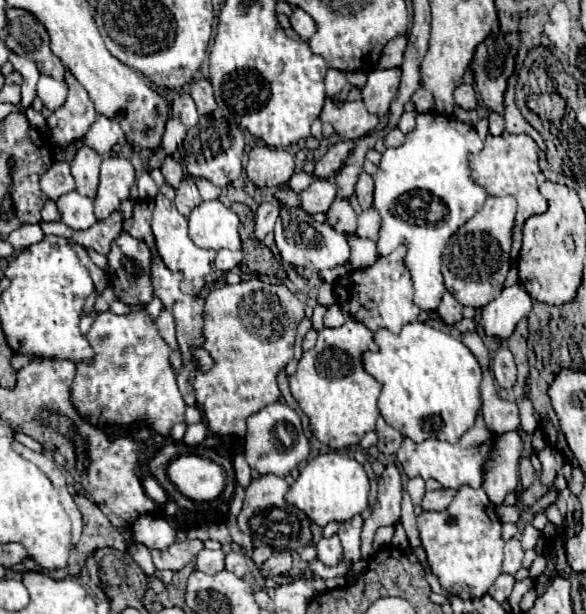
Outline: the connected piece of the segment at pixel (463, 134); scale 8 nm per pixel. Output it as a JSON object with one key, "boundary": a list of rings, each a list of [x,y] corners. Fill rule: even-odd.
{"boundary":[[[419,112],[417,126],[409,134],[405,134],[405,142],[397,148],[387,148],[379,170],[375,172],[375,202],[373,206],[381,212],[383,224],[379,230],[377,250],[381,256],[387,254],[387,246],[399,246],[403,242],[409,244],[409,252],[405,264],[413,278],[415,288],[415,304],[425,312],[435,312],[441,304],[441,296],[447,292],[441,276],[441,252],[447,240],[457,232],[461,224],[465,224],[475,212],[483,206],[487,192],[481,184],[477,184],[471,176],[469,155],[478,153],[483,148],[471,124],[463,124],[453,116],[437,114],[437,112]],[[413,192],[431,192],[445,206],[443,218],[437,222],[415,220],[405,216],[407,208],[401,204],[401,198],[409,198]]]}

